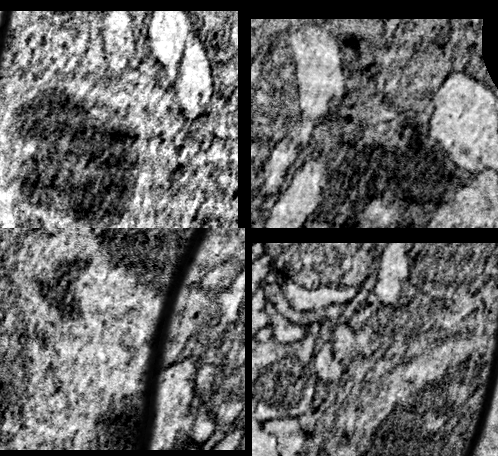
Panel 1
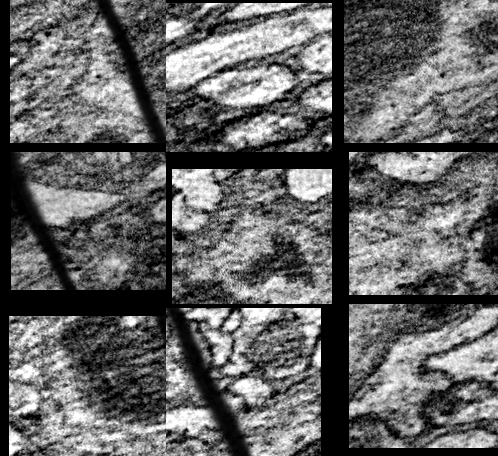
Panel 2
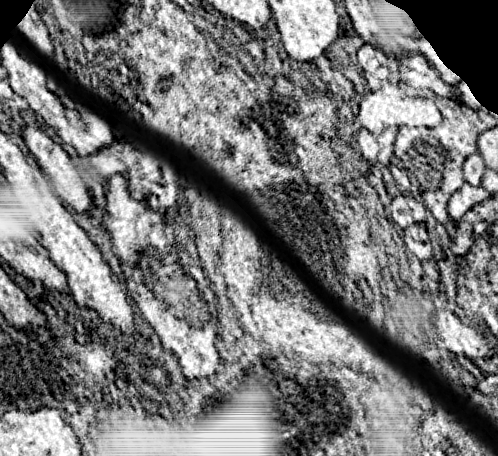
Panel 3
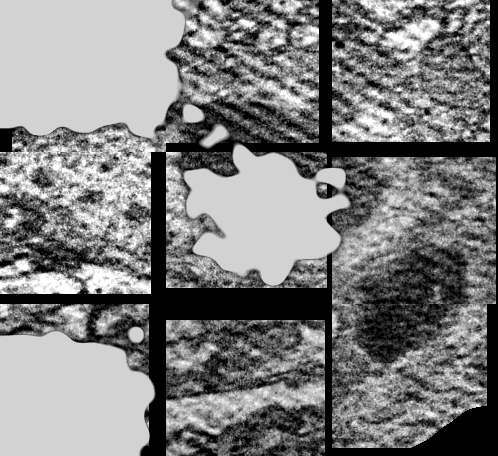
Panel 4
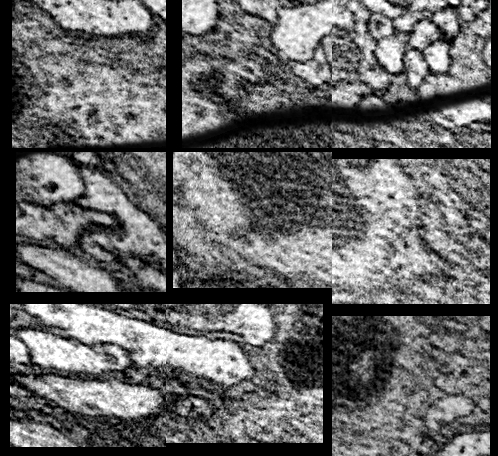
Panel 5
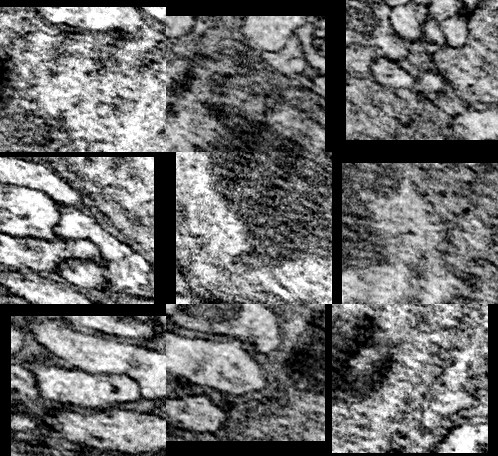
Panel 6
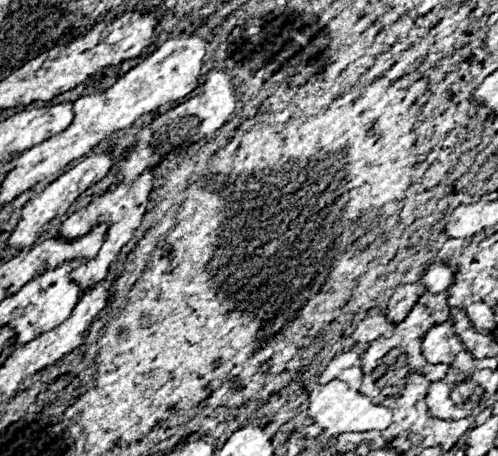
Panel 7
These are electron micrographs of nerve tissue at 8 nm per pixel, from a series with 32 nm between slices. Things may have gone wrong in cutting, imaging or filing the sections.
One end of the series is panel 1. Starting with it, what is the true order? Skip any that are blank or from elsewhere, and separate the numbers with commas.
1, 2, 3, 4, 5, 6, 7

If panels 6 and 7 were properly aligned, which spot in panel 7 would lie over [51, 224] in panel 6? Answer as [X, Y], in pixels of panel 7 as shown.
[65, 284]

